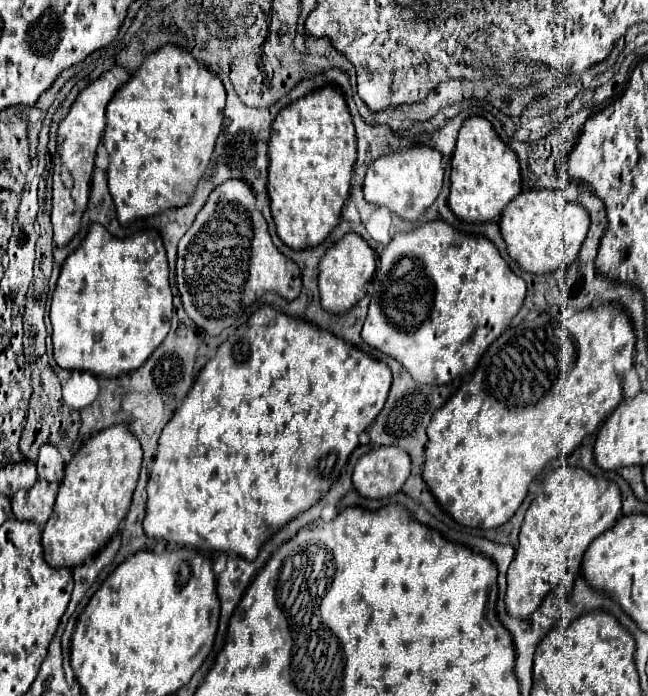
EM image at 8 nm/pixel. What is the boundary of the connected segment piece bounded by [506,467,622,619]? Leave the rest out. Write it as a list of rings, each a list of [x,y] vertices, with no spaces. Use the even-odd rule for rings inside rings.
[[[578,467],[554,469],[542,493],[530,503],[520,529],[520,543],[512,567],[508,569],[506,611],[524,619],[542,603],[544,595],[558,585],[564,573],[576,575],[580,571],[584,551],[588,545],[608,531],[620,517],[620,489],[614,481],[592,477]]]

